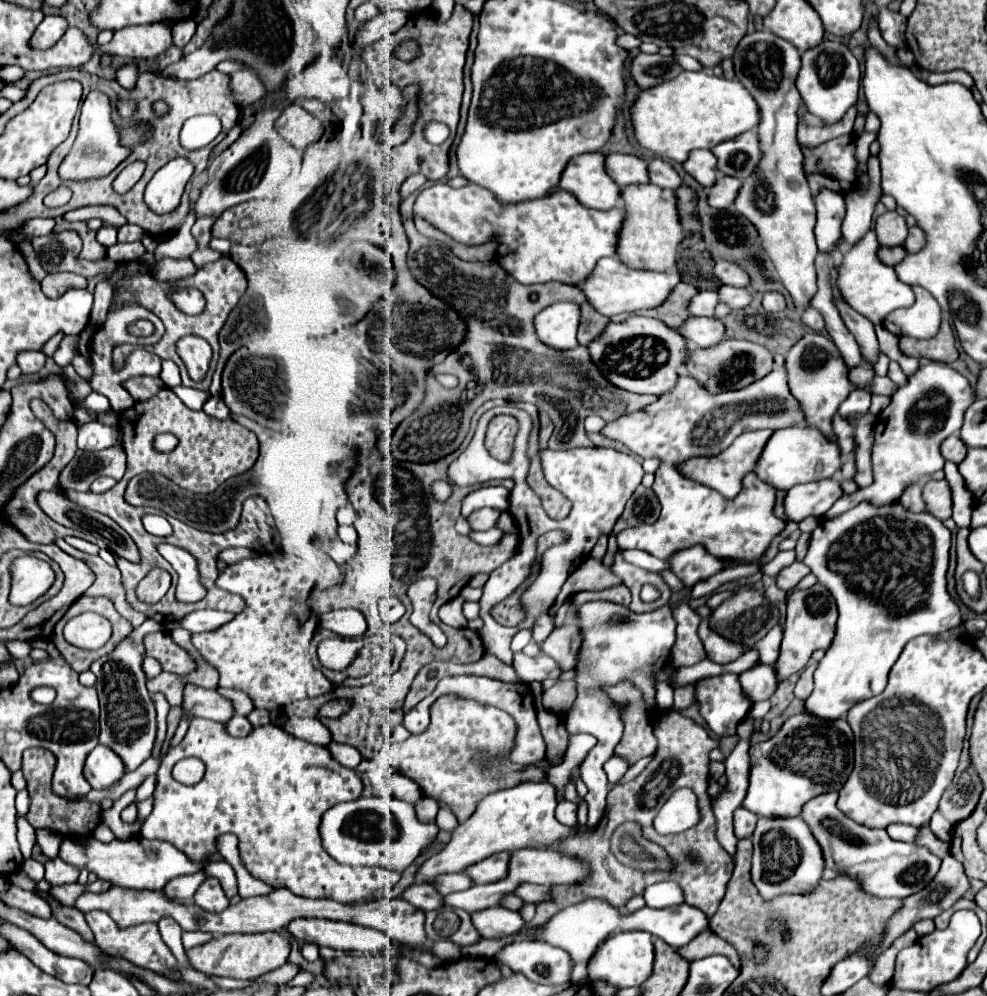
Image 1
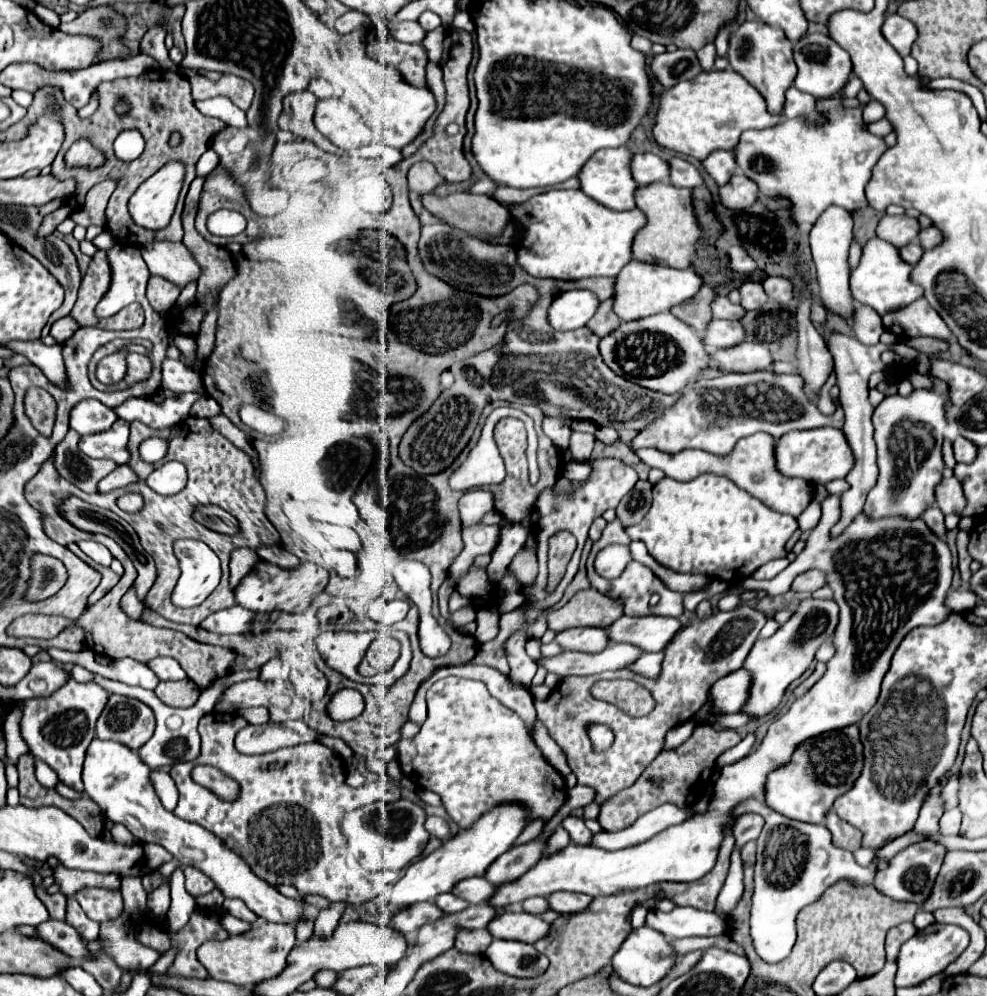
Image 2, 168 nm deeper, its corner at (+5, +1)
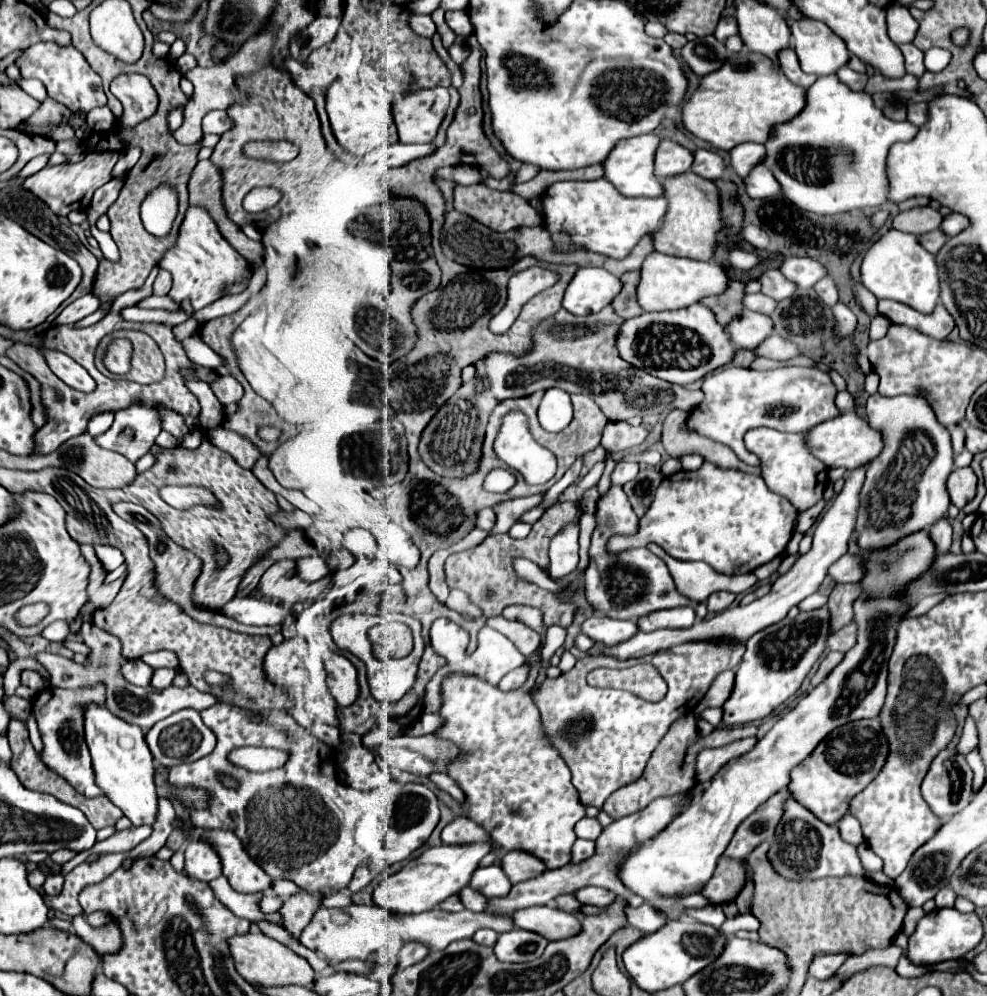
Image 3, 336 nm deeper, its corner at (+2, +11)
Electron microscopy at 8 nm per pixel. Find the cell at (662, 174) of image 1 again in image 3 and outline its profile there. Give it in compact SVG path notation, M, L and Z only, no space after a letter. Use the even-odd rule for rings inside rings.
M707 149L693 151L693 165L691 165L693 173L699 173L701 177L713 181L723 175L723 169L725 169L725 163L717 153Z

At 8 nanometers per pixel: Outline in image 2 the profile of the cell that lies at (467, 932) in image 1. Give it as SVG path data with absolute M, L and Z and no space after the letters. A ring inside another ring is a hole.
M488 929L478 931L460 931L456 937L456 949L462 953L484 953L492 943L492 935Z

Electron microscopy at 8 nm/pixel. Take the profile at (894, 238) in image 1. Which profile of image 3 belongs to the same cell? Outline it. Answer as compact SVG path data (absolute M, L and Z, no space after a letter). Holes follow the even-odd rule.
M915 207L909 211L901 211L897 217L893 217L893 227L897 231L923 235L927 231L935 231L939 227L939 221L943 221L939 211L931 207Z

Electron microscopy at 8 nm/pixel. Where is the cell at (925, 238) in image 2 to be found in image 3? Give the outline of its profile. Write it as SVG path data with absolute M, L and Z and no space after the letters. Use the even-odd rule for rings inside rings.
M951 213L951 215L947 215L947 217L943 219L943 223L941 223L941 231L947 233L947 237L953 237L953 235L961 233L967 225L969 225L969 221L967 221L963 215L959 215L959 213Z

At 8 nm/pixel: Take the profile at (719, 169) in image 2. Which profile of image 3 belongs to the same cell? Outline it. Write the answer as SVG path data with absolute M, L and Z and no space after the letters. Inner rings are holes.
M759 143L735 145L729 151L729 157L731 157L731 167L735 169L735 173L739 177L745 177L747 169L751 169L751 165L757 165L763 161L763 145L759 145Z

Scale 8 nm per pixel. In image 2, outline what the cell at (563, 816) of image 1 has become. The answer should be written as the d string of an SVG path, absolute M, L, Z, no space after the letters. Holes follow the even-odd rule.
M566 817L562 821L562 827L570 833L572 841L576 845L590 845L592 843L592 833L588 831L588 827L584 825L582 819L576 819L576 817Z

